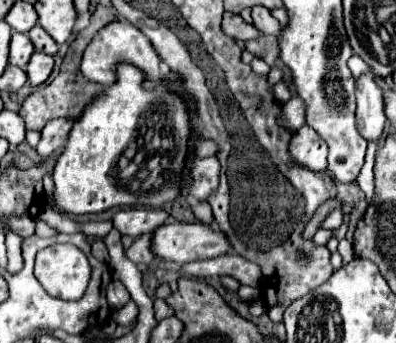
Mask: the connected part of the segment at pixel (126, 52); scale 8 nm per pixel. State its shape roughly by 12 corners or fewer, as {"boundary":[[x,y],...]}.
{"boundary":[[112,21],[86,47],[80,69],[110,85],[114,67],[132,61],[164,79],[148,37],[128,21]]}

